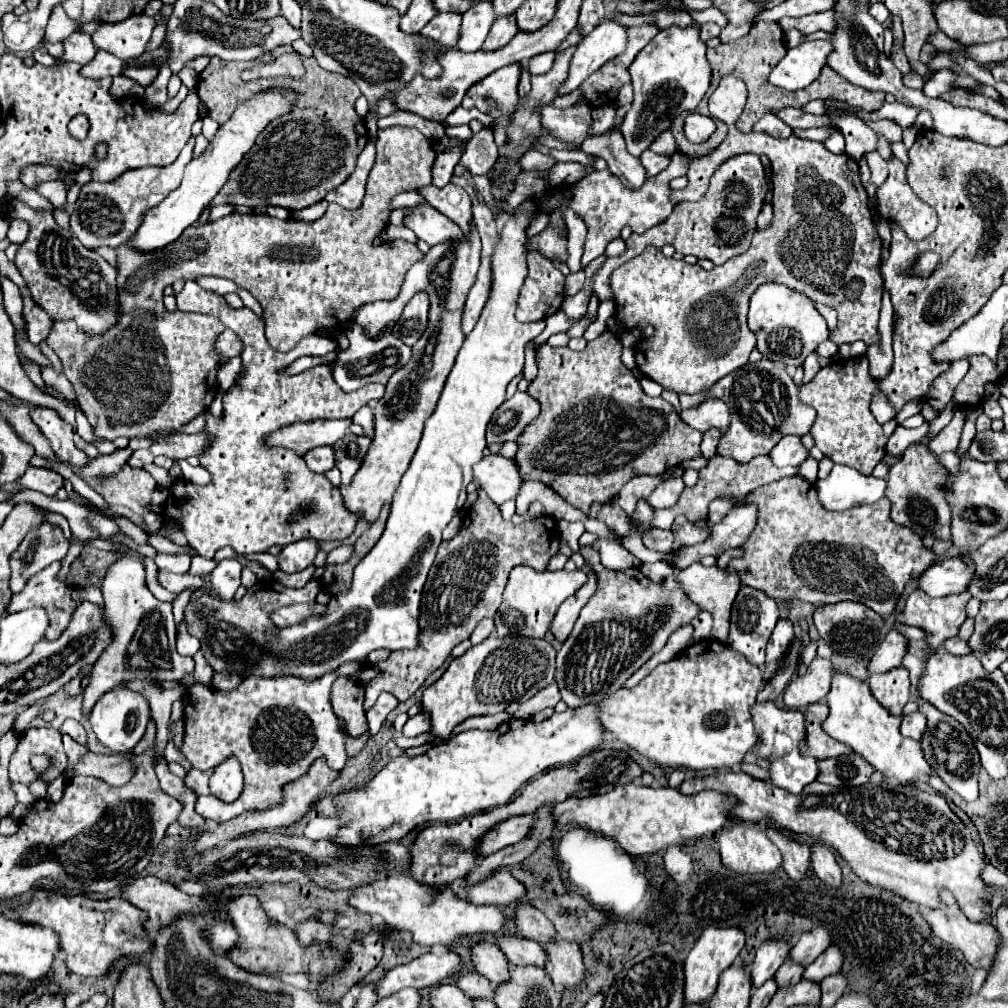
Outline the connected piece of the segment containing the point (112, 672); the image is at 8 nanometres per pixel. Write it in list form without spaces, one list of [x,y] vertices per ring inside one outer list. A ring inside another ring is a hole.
[[[134,548],[128,552],[114,552],[116,560],[108,566],[102,580],[102,594],[106,602],[106,624],[112,628],[112,642],[100,658],[90,668],[90,682],[84,688],[82,714],[88,716],[96,700],[118,686],[120,682],[132,678],[154,678],[154,680],[174,680],[180,682],[186,674],[194,672],[194,660],[184,658],[176,652],[176,624],[172,616],[172,604],[156,600],[146,584],[144,554]]]

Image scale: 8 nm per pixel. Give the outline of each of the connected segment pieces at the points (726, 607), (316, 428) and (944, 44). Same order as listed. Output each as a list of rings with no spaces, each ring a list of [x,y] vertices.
[[[688,566],[678,572],[678,584],[692,602],[696,602],[702,610],[712,612],[712,636],[720,642],[728,640],[730,608],[740,590],[740,578],[718,570],[716,566]]]
[[[316,420],[316,422],[300,422],[292,424],[288,428],[282,428],[278,432],[268,434],[266,442],[270,446],[282,446],[292,448],[298,454],[304,456],[304,452],[310,452],[318,446],[332,446],[336,440],[344,438],[348,434],[352,420]]]
[[[936,32],[936,34],[932,34],[932,36],[928,38],[928,42],[934,44],[936,50],[954,50],[954,48],[956,48],[956,50],[962,52],[962,48],[966,48],[966,46],[960,44],[960,42],[948,40],[948,36],[944,36],[944,32]]]

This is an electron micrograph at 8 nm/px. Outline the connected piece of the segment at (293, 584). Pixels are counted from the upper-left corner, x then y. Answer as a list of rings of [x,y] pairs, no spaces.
[[[310,566],[308,570],[302,570],[302,572],[294,572],[294,574],[286,574],[282,570],[274,572],[274,580],[288,586],[288,588],[302,588],[314,574],[314,566]]]

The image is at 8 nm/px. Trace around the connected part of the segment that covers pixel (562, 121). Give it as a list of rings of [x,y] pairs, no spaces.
[[[578,102],[576,106],[566,110],[546,104],[544,108],[540,108],[540,120],[542,120],[542,128],[550,136],[568,142],[576,148],[582,144],[586,136],[590,136],[588,130],[592,126],[592,116],[588,112],[588,104],[584,102]]]

